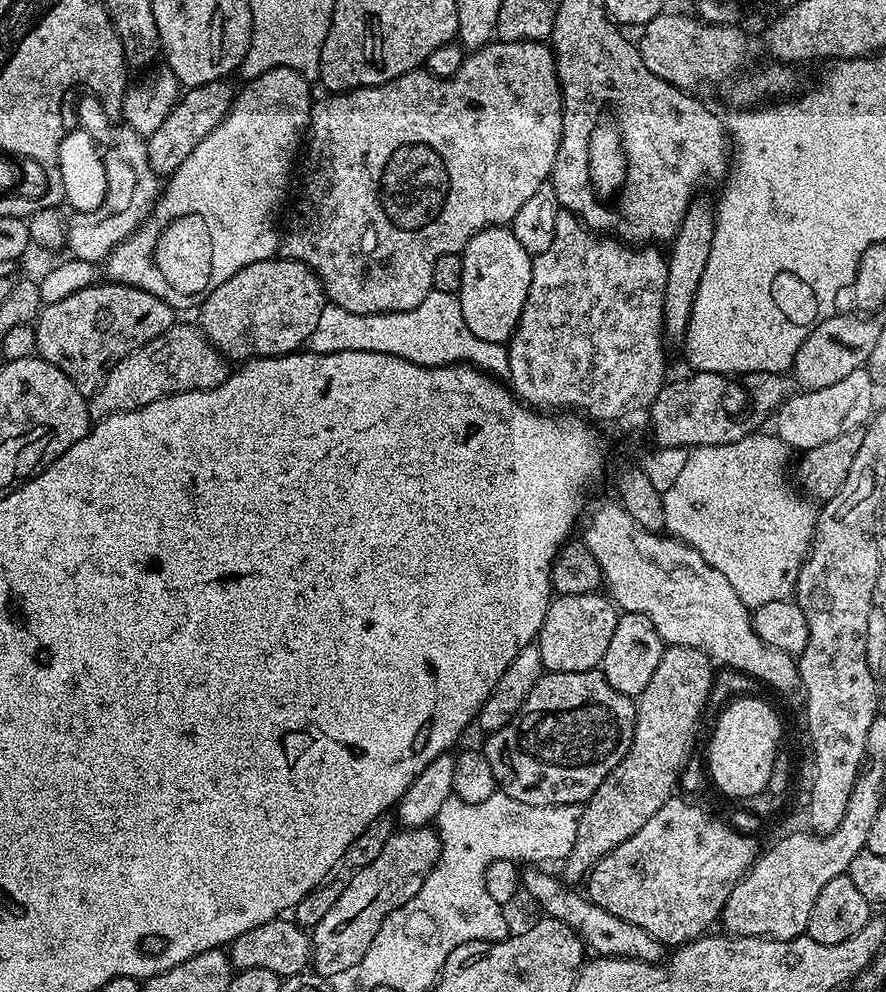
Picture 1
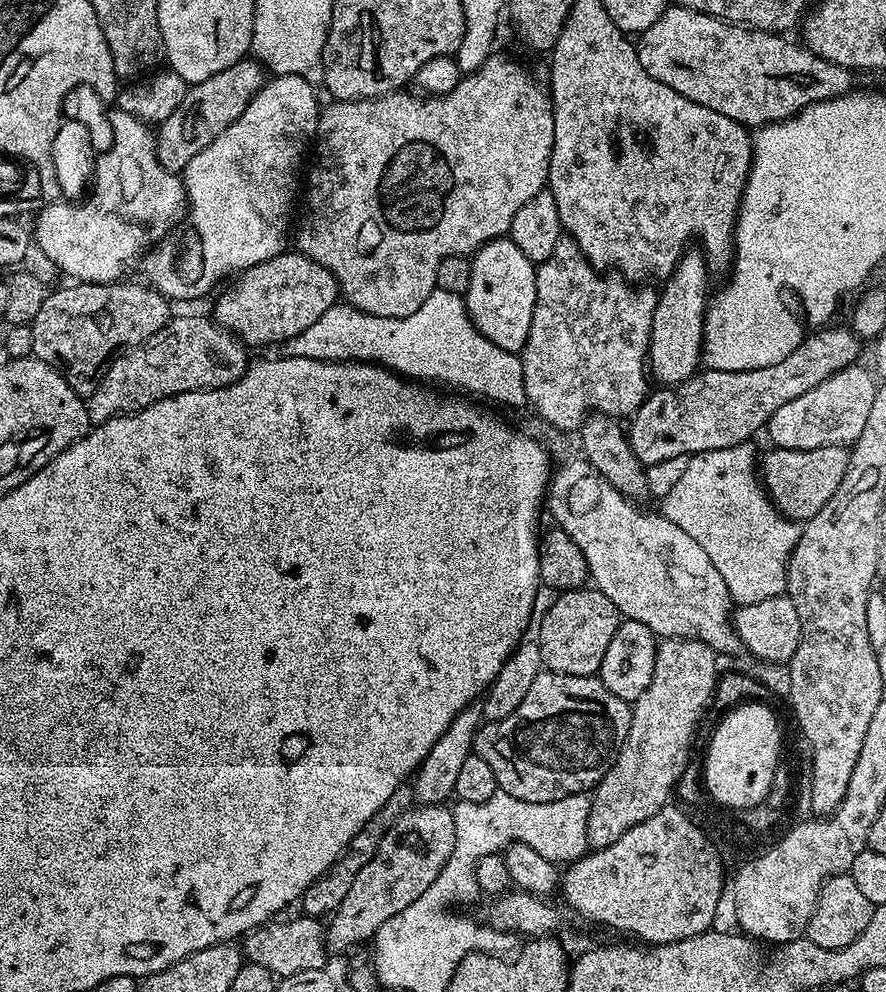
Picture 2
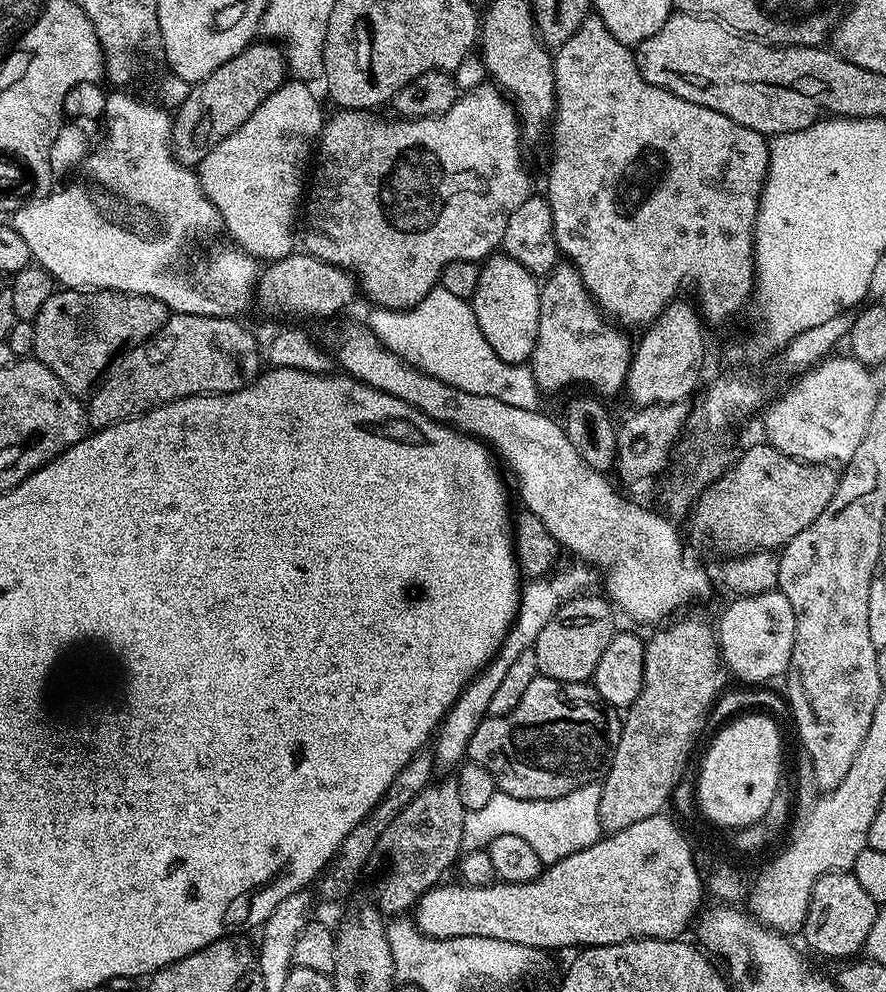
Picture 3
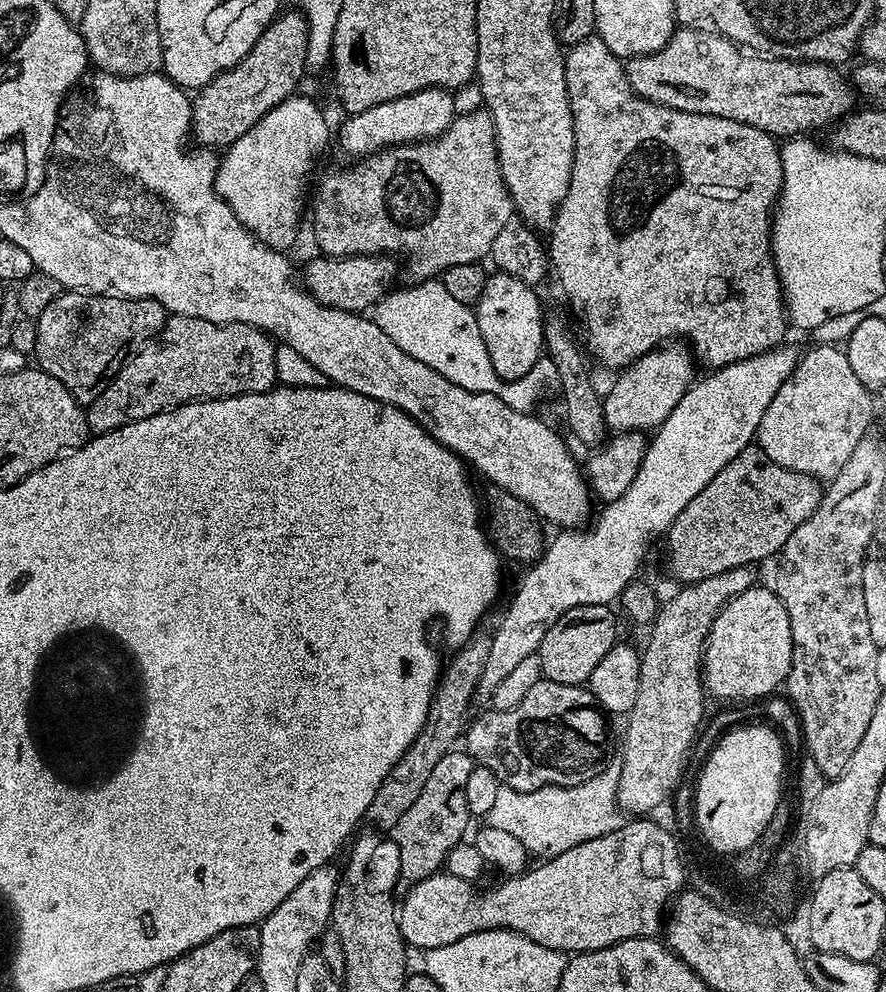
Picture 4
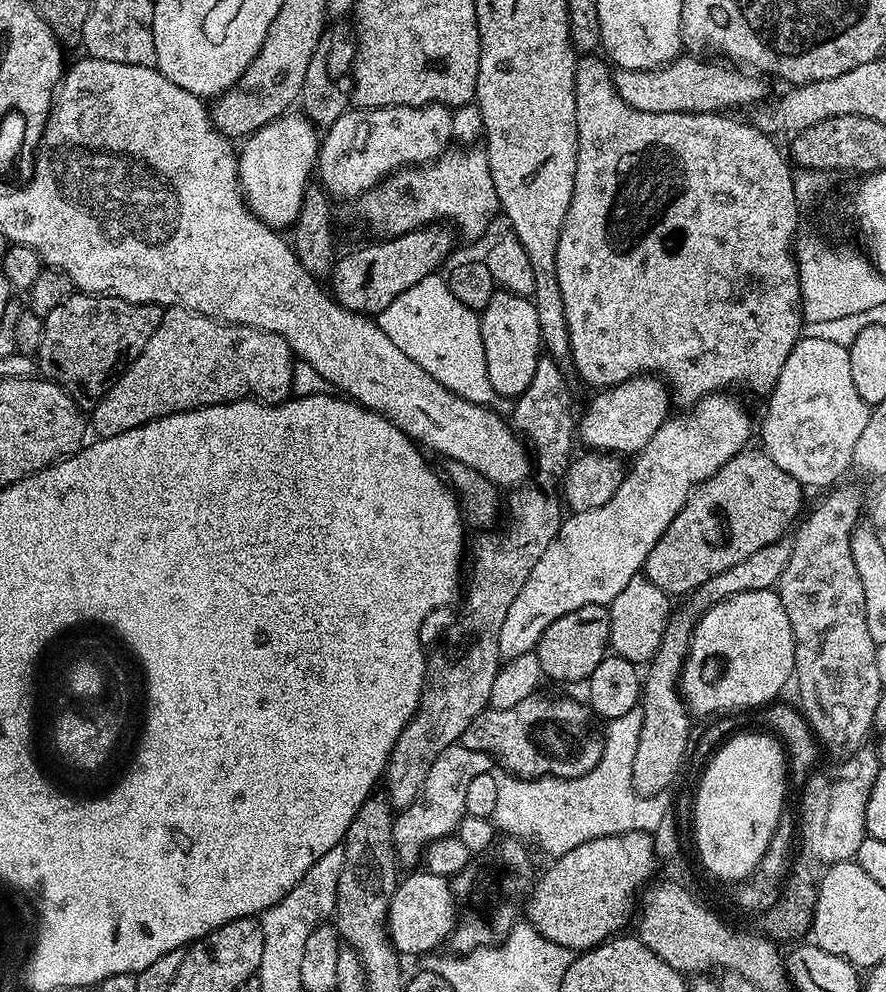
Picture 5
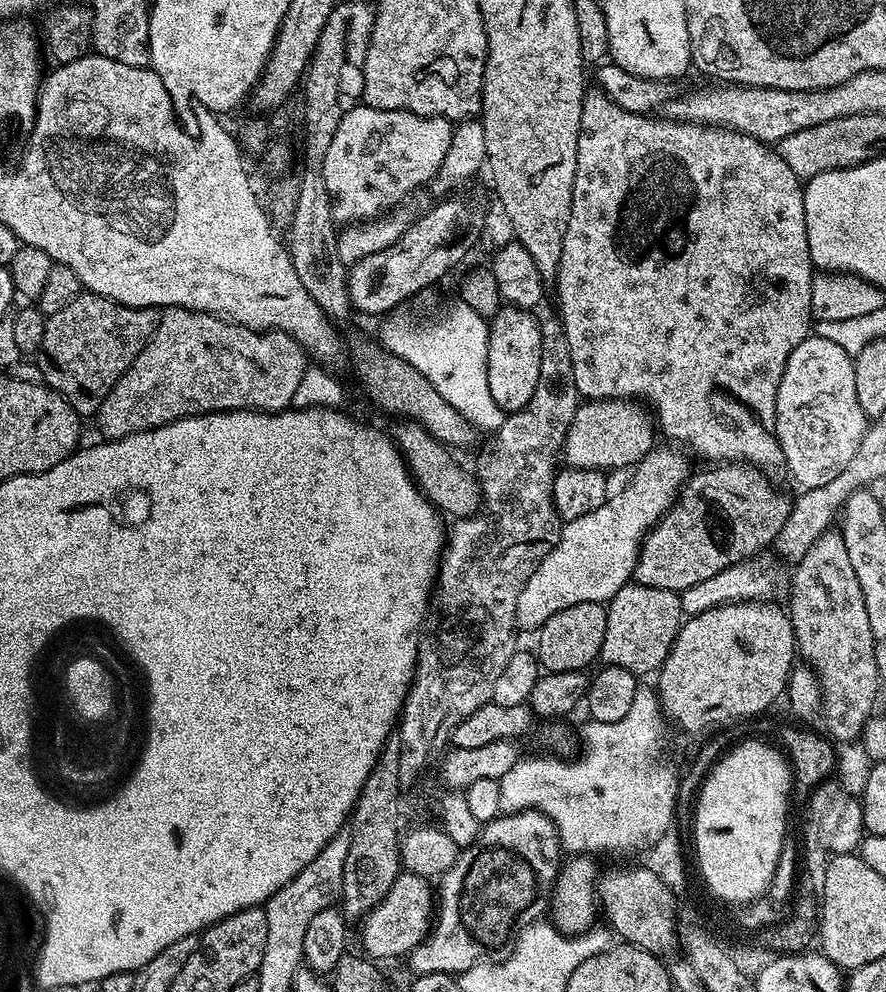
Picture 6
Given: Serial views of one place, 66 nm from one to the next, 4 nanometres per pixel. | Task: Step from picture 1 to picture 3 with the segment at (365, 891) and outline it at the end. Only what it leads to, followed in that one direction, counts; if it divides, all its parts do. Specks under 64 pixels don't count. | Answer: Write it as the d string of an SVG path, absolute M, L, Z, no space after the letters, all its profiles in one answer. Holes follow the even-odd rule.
M437 779L435 782L423 788L420 793L390 822L390 826L384 831L382 837L383 847L388 847L388 856L392 859L392 873L388 880L380 884L380 900L378 907L381 913L396 912L392 914L404 914L407 910L415 909L416 904L432 888L437 887L445 879L448 867L455 865L462 855L464 843L462 842L462 830L464 829L465 811L462 806L462 798L458 798L458 786L455 779Z

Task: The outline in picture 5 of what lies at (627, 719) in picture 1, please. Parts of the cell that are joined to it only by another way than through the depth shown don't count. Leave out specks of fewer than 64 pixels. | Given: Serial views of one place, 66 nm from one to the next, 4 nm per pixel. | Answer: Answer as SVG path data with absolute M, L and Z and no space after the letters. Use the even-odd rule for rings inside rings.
M537 694L530 698L522 698L518 706L509 708L484 709L466 726L462 743L470 750L482 750L491 756L497 765L504 767L505 773L511 774L522 780L536 780L540 776L557 776L563 780L576 780L586 775L594 766L598 766L600 754L603 752L602 736L594 725L594 716L583 703L576 700L555 700L552 696Z

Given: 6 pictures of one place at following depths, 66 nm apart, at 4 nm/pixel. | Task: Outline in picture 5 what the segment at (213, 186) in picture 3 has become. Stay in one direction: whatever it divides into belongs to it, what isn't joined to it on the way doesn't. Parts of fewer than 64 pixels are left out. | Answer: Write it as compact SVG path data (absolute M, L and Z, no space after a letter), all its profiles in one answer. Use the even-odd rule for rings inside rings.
M303 114L292 115L280 116L248 136L236 161L245 204L267 228L277 230L288 230L295 225L304 192L310 187L308 179L311 176L313 179L320 155L321 137L316 125Z

